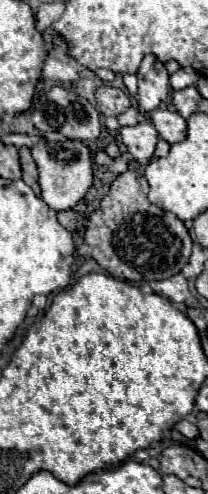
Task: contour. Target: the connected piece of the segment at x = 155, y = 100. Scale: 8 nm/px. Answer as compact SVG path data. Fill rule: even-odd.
M145 56L139 66L137 80L139 80L139 90L135 96L139 102L137 110L143 116L149 116L149 112L159 108L159 104L169 94L169 74L157 58Z

